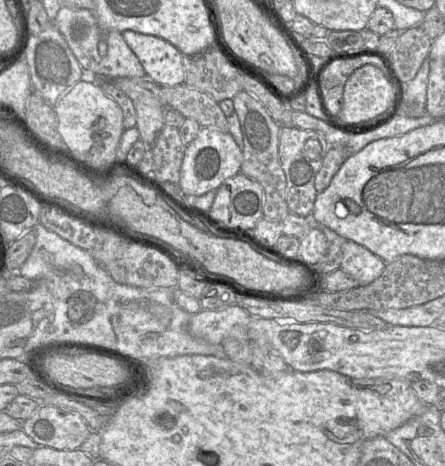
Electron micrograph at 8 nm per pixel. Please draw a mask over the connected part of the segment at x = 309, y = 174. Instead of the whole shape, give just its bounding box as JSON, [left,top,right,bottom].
[279,127,329,218]

